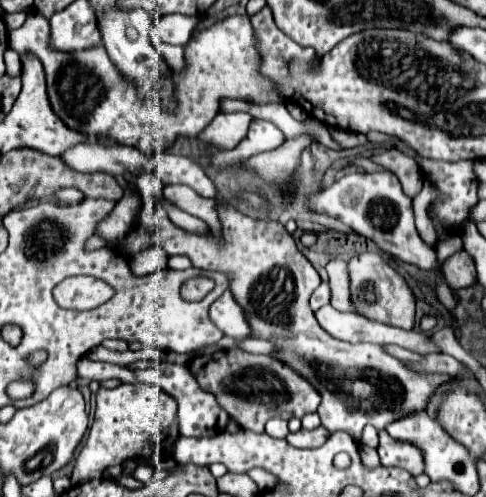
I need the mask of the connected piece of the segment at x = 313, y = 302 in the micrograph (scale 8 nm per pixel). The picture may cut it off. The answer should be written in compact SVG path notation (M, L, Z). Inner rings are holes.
M321 283L321 285L319 285L319 289L315 289L315 293L311 295L309 305L311 305L311 309L313 309L313 311L317 311L321 305L327 305L327 303L329 303L329 299L331 299L331 289L329 289L329 285L327 285L327 283Z

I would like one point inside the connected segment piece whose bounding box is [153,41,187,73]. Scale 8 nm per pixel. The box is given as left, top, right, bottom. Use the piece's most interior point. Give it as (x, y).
(174, 54)

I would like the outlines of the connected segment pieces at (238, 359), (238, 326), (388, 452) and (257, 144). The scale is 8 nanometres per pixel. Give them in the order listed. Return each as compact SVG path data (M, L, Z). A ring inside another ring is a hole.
M243 349L217 351L209 357L195 357L189 363L189 371L201 389L207 389L217 397L219 405L239 423L241 429L253 433L263 433L265 421L273 415L289 419L291 413L291 417L301 419L307 413L315 413L321 403L319 391L315 391L305 377L299 377L287 363L279 363L279 359L269 355L255 355Z
M227 289L209 309L213 323L229 337L247 337L251 333L251 325L243 313L243 307L235 303L233 293Z
M379 431L377 451L381 457L381 465L385 465L385 467L407 469L411 475L423 473L423 457L421 457L419 449L409 443L401 443L401 441L391 439L387 435L387 431Z
M253 119L247 137L233 149L233 151L223 151L219 155L213 157L213 163L219 165L231 165L237 163L241 159L247 159L251 155L257 155L261 151L269 151L269 149L277 149L279 145L283 145L285 137L279 131L277 125L269 123L269 121L259 121Z

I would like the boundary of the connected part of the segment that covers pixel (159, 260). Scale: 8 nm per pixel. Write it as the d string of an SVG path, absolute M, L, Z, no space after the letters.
M151 247L151 249L145 249L139 255L135 255L129 261L129 267L131 267L133 275L149 275L149 273L153 273L157 269L167 267L167 255L165 255L165 251L161 247L159 249Z

